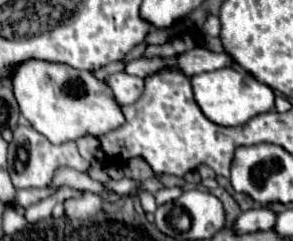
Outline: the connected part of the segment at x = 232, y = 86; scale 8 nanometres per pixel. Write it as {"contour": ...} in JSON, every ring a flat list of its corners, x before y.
{"contour":[[224,67,218,71,210,71,210,73,200,73,194,75,190,79,192,83,192,91,194,91,194,101,198,99,198,107,202,109,202,113,224,127,236,127,236,125,244,125,248,119,260,115,260,113,268,113,274,109,274,93,268,85,256,81,250,73,240,73,238,69,232,67]]}

